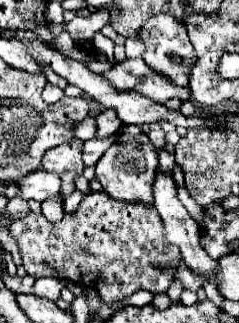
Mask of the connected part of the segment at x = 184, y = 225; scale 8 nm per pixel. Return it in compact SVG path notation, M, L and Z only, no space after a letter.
M157 170L155 182L153 185L154 205L159 210L159 216L163 220L163 226L167 230L167 242L171 244L177 244L179 250L181 250L181 256L183 260L191 266L193 272L213 272L213 270L219 270L219 264L217 260L213 260L211 256L207 256L201 248L201 242L199 242L199 226L197 222L189 216L189 212L185 210L185 206L179 202L177 198L177 186L173 182L173 176Z

